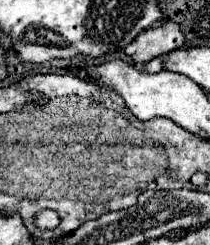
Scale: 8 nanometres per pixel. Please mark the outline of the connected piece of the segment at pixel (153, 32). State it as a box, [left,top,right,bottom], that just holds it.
[124,21,184,65]

